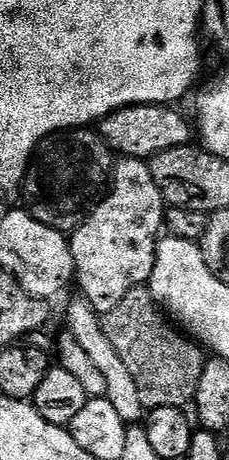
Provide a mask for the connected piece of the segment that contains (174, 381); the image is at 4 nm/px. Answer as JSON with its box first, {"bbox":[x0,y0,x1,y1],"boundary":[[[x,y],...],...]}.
{"bbox":[102,286,207,410],"boundary":[[[146,286],[128,292],[112,312],[104,315],[102,327],[116,352],[120,352],[120,360],[124,360],[128,372],[132,372],[143,407],[150,410],[165,406],[186,408],[193,403],[207,355],[199,343],[168,321]]]}

